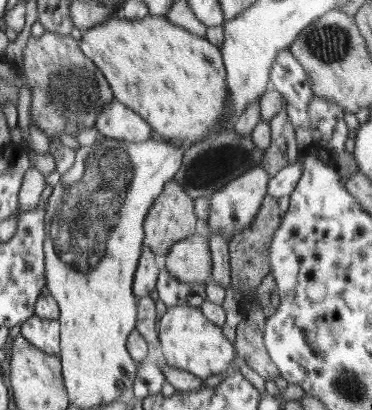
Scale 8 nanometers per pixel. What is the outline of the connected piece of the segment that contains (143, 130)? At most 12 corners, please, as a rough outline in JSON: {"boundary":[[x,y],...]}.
{"boundary":[[116,99],[95,127],[106,138],[157,138],[146,120]]}

